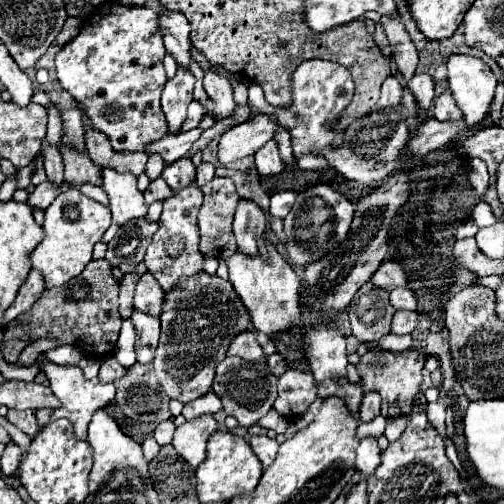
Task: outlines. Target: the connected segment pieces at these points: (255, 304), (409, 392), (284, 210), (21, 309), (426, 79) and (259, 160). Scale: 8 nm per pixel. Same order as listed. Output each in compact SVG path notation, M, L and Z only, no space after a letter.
M268 244L268 252L270 252L272 262L266 262L260 256L244 256L244 254L236 252L228 260L228 268L230 268L230 282L236 290L236 294L240 296L242 304L246 306L254 328L268 336L278 336L284 332L292 332L298 326L300 278L292 270L292 266L274 250L272 244Z
M368 350L360 358L360 362L356 364L356 370L362 378L362 388L364 392L378 392L382 396L382 416L384 418L404 416L412 410L412 404L420 390L424 362L426 362L426 356L420 350L406 350L406 352Z
M291 190L280 191L270 198L270 214L284 218L296 200L296 193Z
M32 270L28 274L28 280L22 284L16 300L12 302L12 306L4 314L4 324L8 324L10 320L14 320L16 316L28 312L34 306L34 302L44 294L44 290L46 290L46 282L44 282L42 274L38 270Z
M416 74L410 82L408 82L408 90L412 92L416 104L418 104L418 116L424 118L426 112L432 106L434 100L434 80L428 74Z
M270 140L268 144L264 144L254 154L254 158L256 158L256 170L260 176L274 176L274 174L280 174L284 170L284 162L280 158L276 140Z

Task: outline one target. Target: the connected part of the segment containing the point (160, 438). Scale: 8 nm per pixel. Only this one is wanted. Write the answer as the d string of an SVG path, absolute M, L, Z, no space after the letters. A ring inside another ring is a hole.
M170 418L170 420L164 420L164 422L156 428L156 432L154 432L156 442L158 442L160 446L170 444L170 442L172 442L172 434L174 434L174 430L176 430L176 426L174 426L172 418Z

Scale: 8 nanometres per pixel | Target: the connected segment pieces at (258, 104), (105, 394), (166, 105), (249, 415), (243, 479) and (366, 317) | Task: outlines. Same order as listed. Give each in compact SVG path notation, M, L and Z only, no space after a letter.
M306 60L304 64L300 64L292 76L292 88L294 88L294 102L288 110L278 110L266 104L264 92L258 84L250 84L248 86L248 104L252 106L254 112L270 112L276 114L278 124L284 128L290 128L290 136L292 136L292 148L294 148L294 156L302 156L302 154L318 154L318 150L324 144L330 142L340 142L344 132L334 132L330 128L330 124L340 116L340 112L350 104L352 94L354 94L354 82L350 72L336 64L336 62L326 62L326 60Z
M44 362L42 364L42 372L46 372L48 380L50 380L50 388L54 392L54 396L62 402L62 406L58 410L52 410L52 414L49 413L49 409L42 408L38 410L36 418L38 418L38 425L40 427L45 426L51 420L56 418L66 418L72 422L74 426L74 434L78 440L86 440L86 434L88 434L88 424L94 416L96 410L100 408L106 408L114 396L116 396L116 388L114 384L104 384L100 382L98 378L92 378L92 380L86 380L82 370L78 366L56 366L56 364L50 364L50 362Z
M178 68L178 74L164 86L162 112L170 134L180 134L180 128L186 120L186 108L194 100L192 90L194 90L194 76L190 72L184 72L184 68Z
M224 358L216 368L216 378L212 384L212 392L222 400L222 406L226 414L238 418L240 426L254 426L268 410L272 410L272 404L276 400L276 384L278 378L270 372L266 360L248 362L242 358Z
M216 430L208 440L208 458L196 470L198 478L198 498L200 502L218 502L230 500L244 492L252 492L258 486L262 476L262 464L252 452L246 438L240 438L232 432Z
M372 284L360 286L350 302L350 324L352 332L362 342L378 342L382 336L390 334L394 308L388 302L386 290L376 290Z

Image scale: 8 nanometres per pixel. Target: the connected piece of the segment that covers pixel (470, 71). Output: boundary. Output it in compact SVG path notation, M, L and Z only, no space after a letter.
M452 54L446 60L450 90L464 112L464 122L468 128L478 128L488 116L490 104L496 94L498 80L488 64L480 58Z

